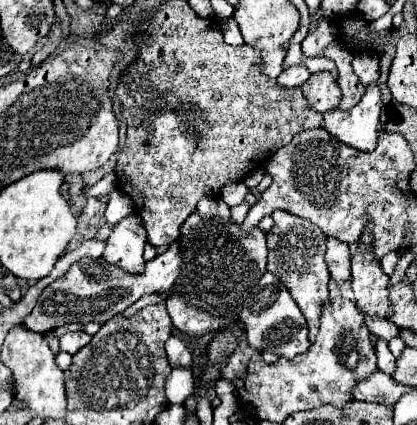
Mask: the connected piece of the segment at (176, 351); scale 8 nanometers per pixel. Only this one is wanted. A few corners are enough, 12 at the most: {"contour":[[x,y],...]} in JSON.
{"contour":[[169,336],[165,350],[171,368],[191,368],[191,352]]}

